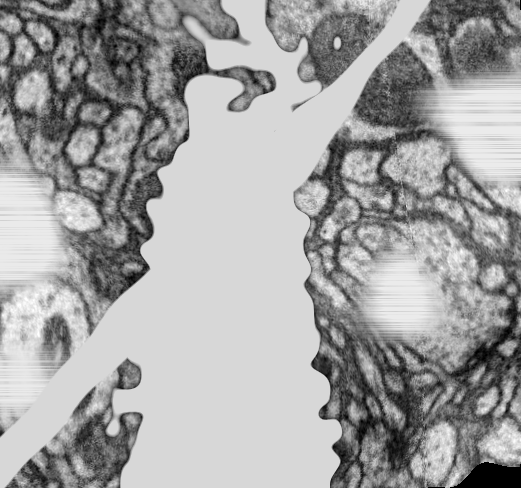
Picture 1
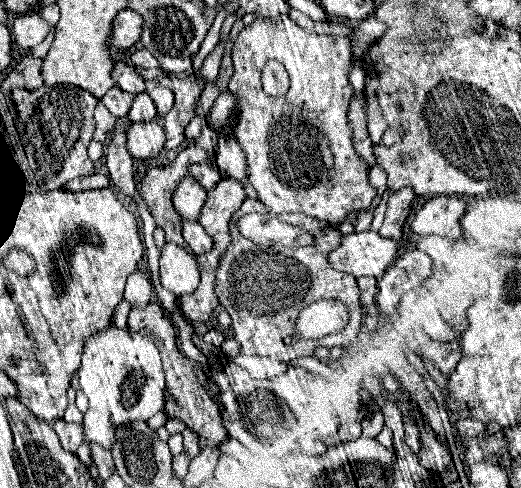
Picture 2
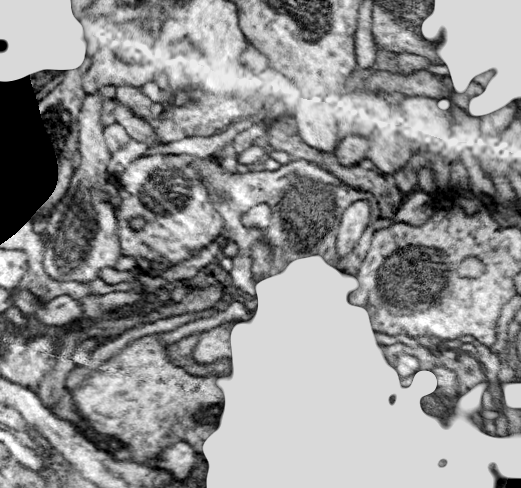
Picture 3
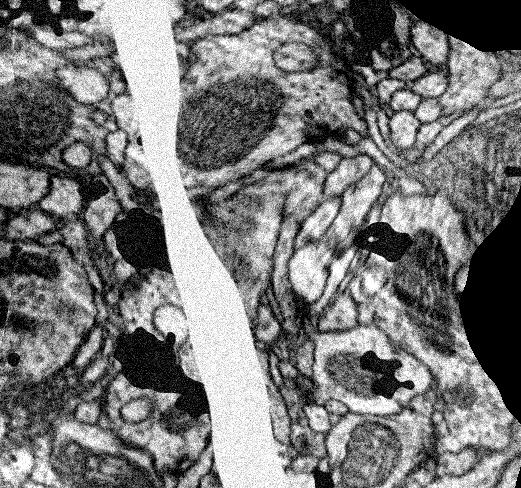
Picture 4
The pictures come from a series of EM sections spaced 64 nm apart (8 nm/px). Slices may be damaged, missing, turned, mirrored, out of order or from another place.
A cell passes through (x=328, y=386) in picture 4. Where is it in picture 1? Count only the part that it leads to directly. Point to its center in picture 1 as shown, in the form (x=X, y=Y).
(x=46, y=331)

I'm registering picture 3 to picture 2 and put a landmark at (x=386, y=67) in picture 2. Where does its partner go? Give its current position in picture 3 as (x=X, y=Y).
(x=466, y=370)

